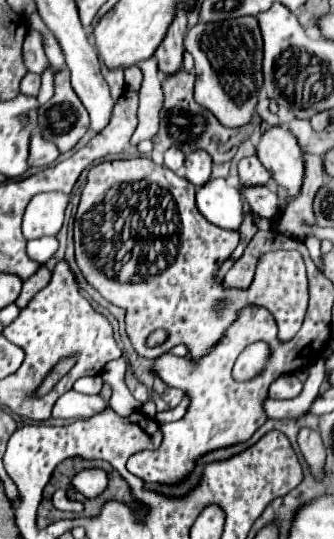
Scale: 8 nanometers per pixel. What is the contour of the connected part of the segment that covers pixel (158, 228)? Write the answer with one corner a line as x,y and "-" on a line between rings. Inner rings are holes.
148,157
104,161
88,171
74,221
74,241
80,271
102,297
126,309
126,333
134,343
134,349
144,357
164,355
178,343
184,343
194,359
202,357
212,343
218,341
222,331
236,319
238,309
246,303
262,305
274,315
280,341
292,339
302,325
308,305
308,281
302,255
298,255
298,259
278,263
278,267
274,267
274,271
270,271
262,283
250,285
246,291
222,289
222,285
214,285
214,275
236,249
240,233
226,231
208,219
202,219
202,213
194,207
194,185
188,179
178,177
174,171
156,165
-
156,329
168,331
168,339
162,345
148,347
148,335

